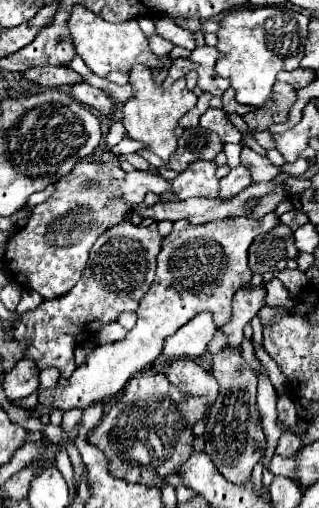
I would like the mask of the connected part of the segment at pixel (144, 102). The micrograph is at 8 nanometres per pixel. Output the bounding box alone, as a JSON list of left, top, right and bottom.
[122,66,196,162]

